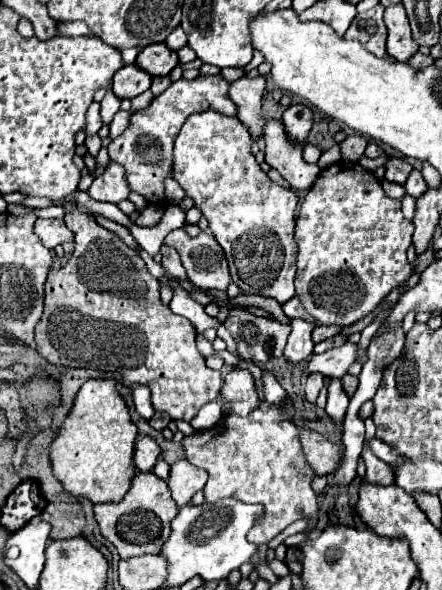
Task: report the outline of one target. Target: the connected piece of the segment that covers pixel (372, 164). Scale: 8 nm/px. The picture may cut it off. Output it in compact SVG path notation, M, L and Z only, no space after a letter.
M383 154L375 159L369 159L365 155L363 155L358 161L358 164L361 164L361 166L369 170L371 172L374 172L378 167L383 166L386 163L387 155Z

